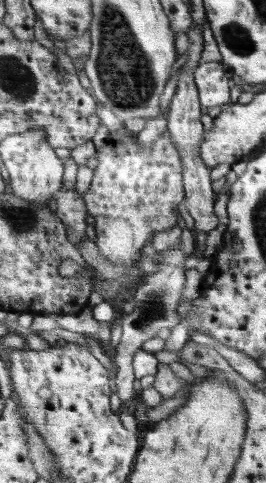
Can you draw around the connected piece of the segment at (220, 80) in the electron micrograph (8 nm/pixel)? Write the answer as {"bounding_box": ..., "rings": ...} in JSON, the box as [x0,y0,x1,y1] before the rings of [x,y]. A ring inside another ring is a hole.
{"bounding_box":[196,61,231,108],"rings":[[[210,61],[196,68],[196,85],[205,108],[217,108],[231,100],[231,79],[227,76],[223,62]]]}

